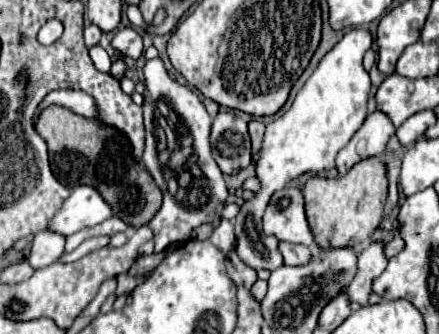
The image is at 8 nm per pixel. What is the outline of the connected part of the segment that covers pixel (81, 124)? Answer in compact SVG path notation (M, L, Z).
M50 105L40 113L36 131L48 143L50 169L54 177L60 183L66 183L68 189L76 187L76 183L96 187L98 193L102 193L102 199L110 203L112 211L134 229L146 225L160 209L162 193L158 185L150 175L146 175L144 165L132 159L130 143L112 127L100 125L98 119L80 117L66 107Z

